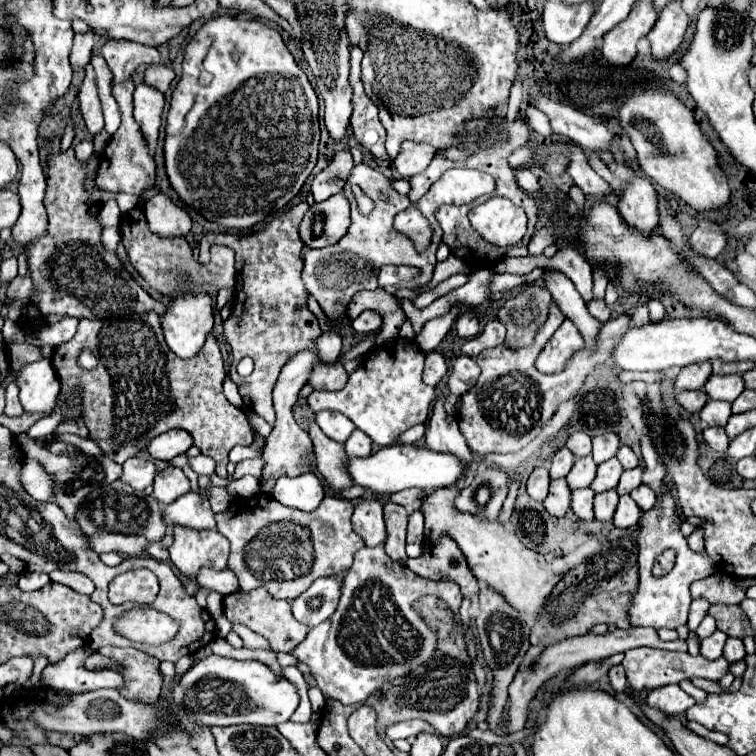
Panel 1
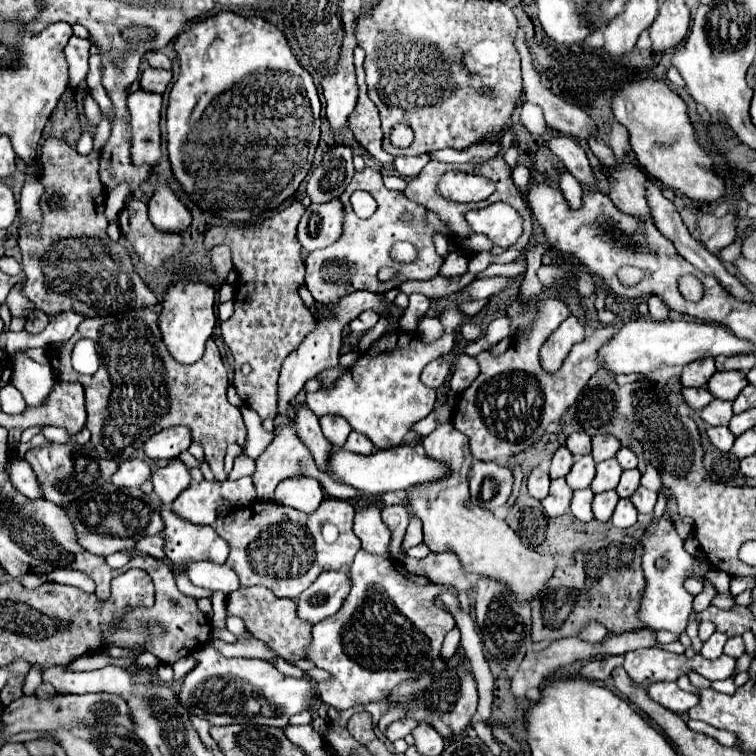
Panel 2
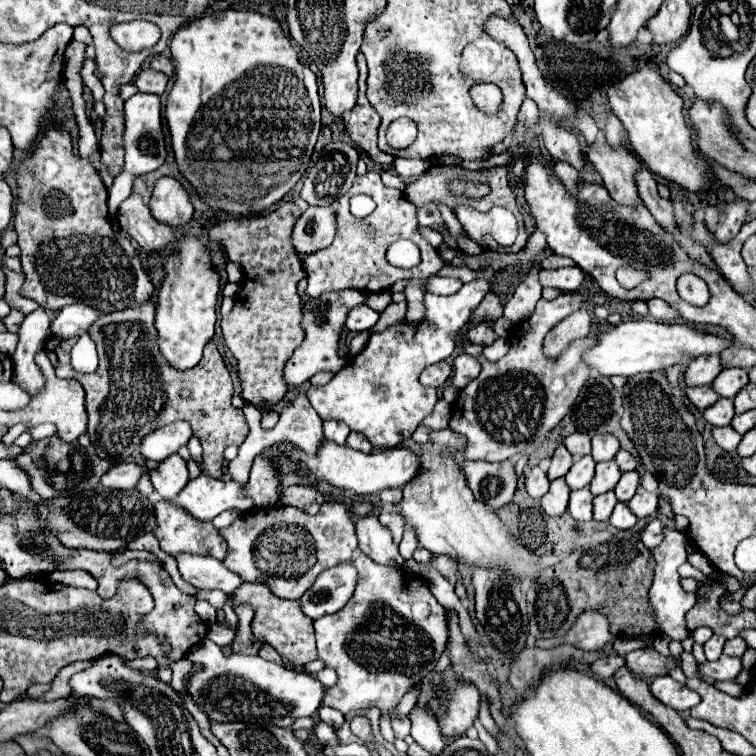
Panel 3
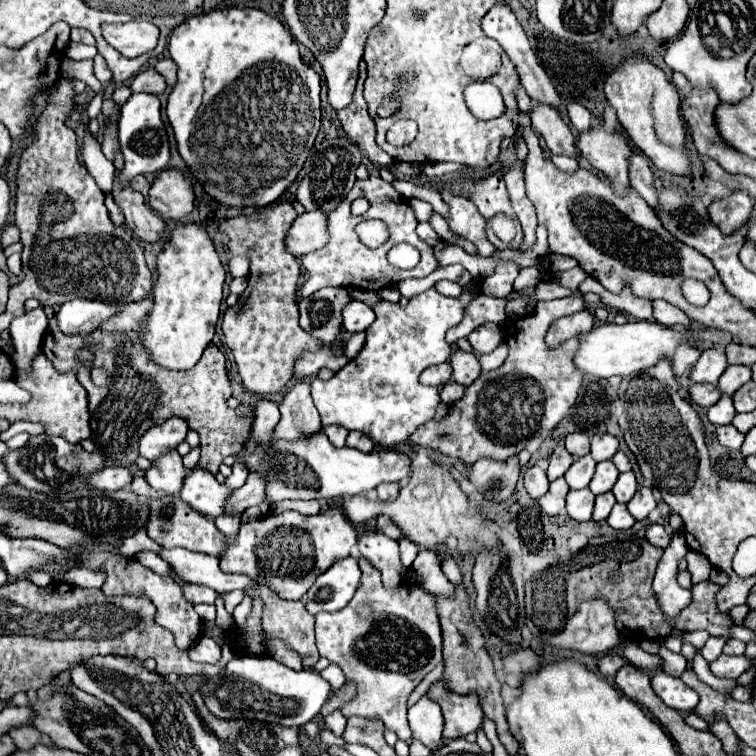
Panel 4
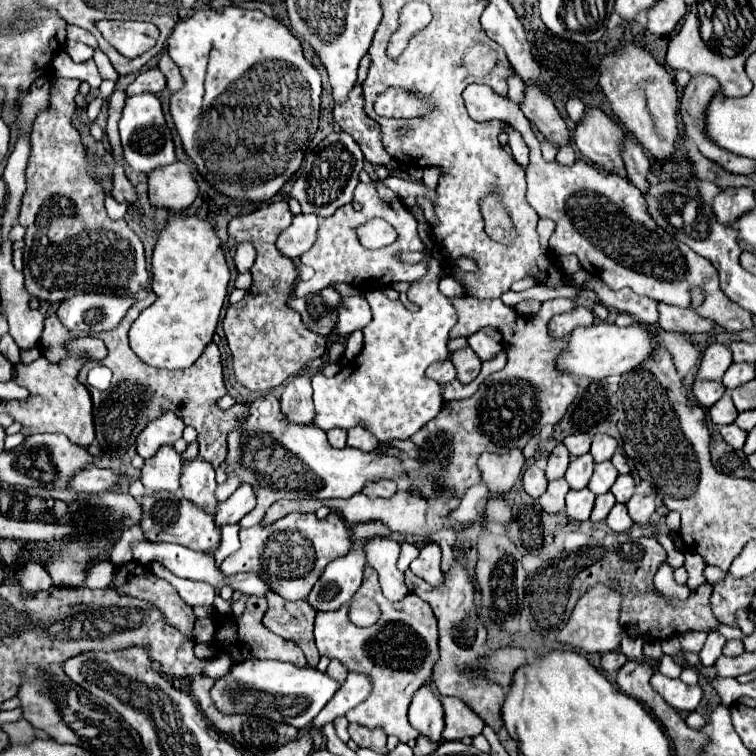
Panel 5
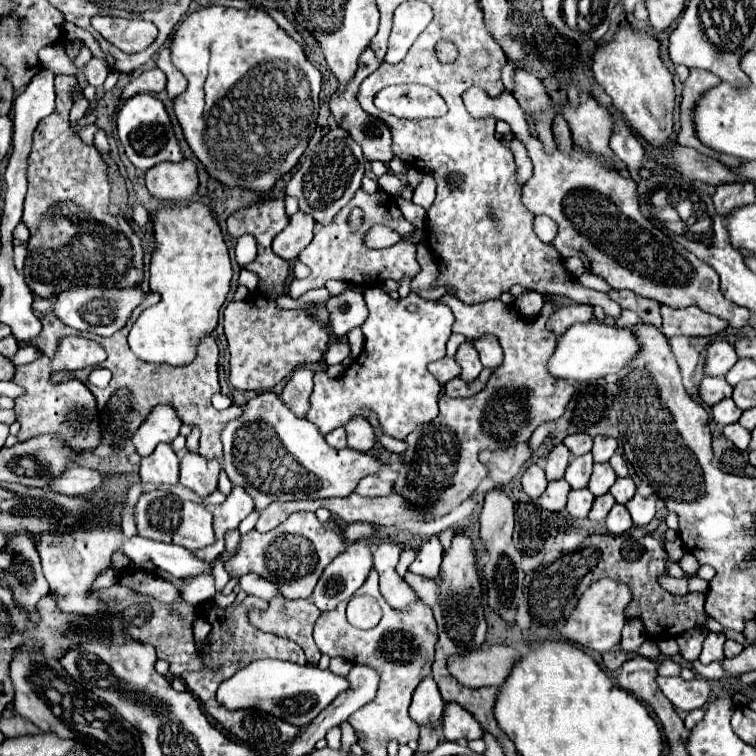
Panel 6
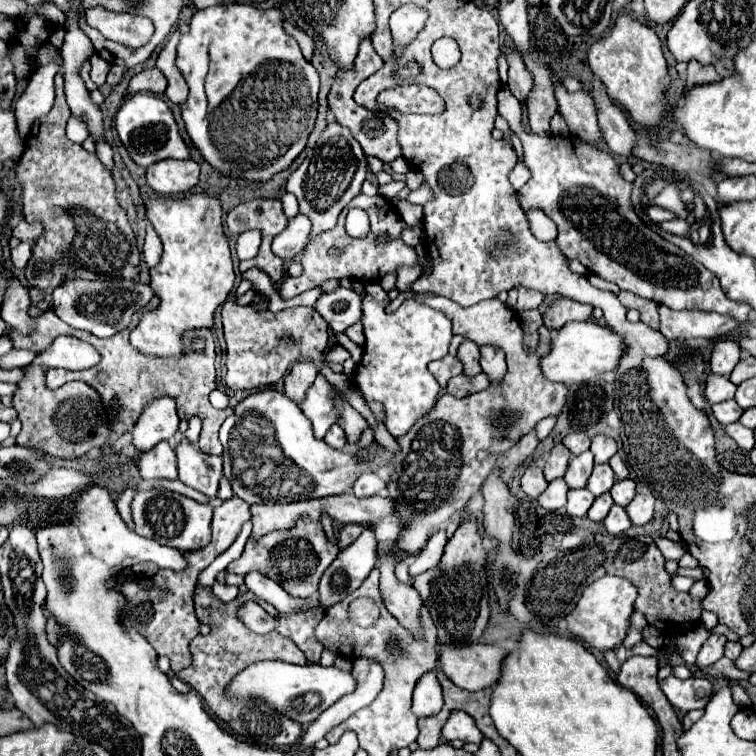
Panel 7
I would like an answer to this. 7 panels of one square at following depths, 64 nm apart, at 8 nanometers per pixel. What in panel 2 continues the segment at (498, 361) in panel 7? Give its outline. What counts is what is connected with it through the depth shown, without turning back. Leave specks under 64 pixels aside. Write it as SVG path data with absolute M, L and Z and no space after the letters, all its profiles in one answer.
M464 322L464 324L460 326L460 334L462 334L464 340L476 340L476 338L482 334L482 330L480 330L480 326L476 326L476 324L472 324L472 322Z

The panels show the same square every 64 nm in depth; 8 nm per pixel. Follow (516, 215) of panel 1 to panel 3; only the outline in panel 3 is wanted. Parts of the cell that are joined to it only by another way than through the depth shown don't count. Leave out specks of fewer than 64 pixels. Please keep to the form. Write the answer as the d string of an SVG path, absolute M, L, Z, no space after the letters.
M458 206L456 216L464 228L464 232L472 240L480 240L485 234L492 234L492 238L508 248L514 244L518 236L518 220L508 208L492 208L488 212L480 212L470 206Z

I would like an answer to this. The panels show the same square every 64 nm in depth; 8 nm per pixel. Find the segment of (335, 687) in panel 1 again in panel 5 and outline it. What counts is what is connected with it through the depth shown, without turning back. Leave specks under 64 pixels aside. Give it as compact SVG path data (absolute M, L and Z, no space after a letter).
M366 566L364 570L364 582L358 588L356 596L370 596L376 600L376 604L380 606L380 618L376 624L368 626L368 628L356 628L350 618L348 618L348 610L350 604L344 604L342 608L338 608L336 612L318 612L316 614L316 628L314 628L314 636L316 636L316 646L320 656L328 656L328 658L336 658L340 660L348 672L364 672L370 680L372 680L372 692L368 696L368 700L364 700L364 704L358 704L356 708L352 708L352 712L348 712L348 720L362 724L366 728L384 728L386 734L394 734L400 738L400 742L410 742L418 738L418 732L410 726L406 712L408 712L408 704L414 696L414 692L432 676L432 664L436 664L436 656L438 652L438 628L436 628L436 616L430 608L428 602L420 600L420 596L416 594L408 594L404 600L398 602L388 602L386 596L380 590L378 584L378 576L376 570Z

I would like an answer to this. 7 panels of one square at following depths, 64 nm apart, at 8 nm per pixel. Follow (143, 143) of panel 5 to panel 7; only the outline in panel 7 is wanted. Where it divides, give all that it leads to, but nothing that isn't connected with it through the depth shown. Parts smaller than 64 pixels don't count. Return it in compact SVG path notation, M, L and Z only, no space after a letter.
M134 94L132 98L126 98L116 114L116 130L126 146L126 150L132 154L132 160L138 166L152 166L154 162L174 158L174 160L186 160L190 158L190 152L184 144L184 140L178 134L178 126L174 122L174 116L164 100L152 94Z

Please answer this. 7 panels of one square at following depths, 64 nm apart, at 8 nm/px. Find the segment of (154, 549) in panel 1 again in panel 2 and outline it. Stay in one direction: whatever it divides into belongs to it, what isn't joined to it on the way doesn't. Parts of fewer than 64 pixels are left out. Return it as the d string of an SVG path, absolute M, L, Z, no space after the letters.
M148 536L136 544L136 550L142 554L150 554L154 558L166 558L164 552L164 536Z

